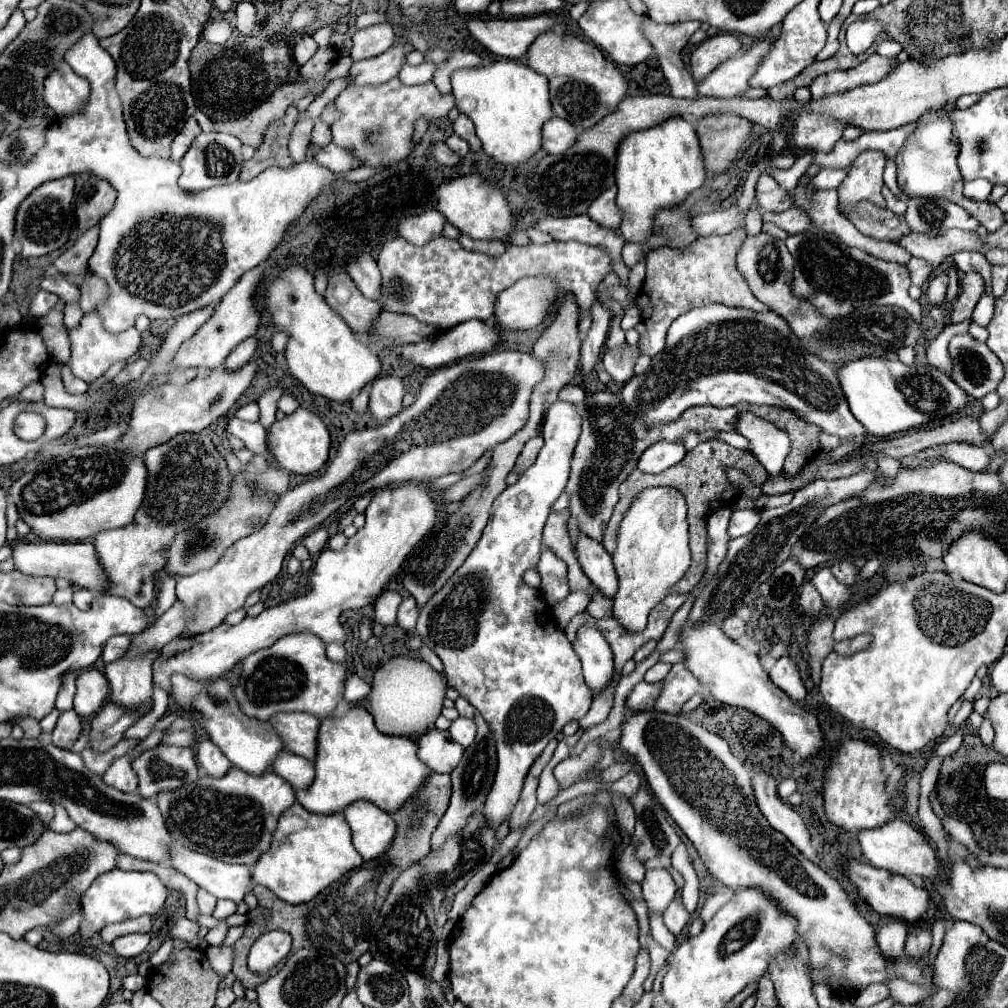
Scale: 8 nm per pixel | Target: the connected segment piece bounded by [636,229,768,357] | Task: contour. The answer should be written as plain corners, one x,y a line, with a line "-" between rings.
740,229
722,237
700,237
700,241
684,251
670,251
666,247
650,251
650,255
646,257
646,279
636,299
642,311
642,321
646,325
646,333
640,335
638,341
640,353
648,357
660,353
664,349
666,331
672,321
688,313
692,307
700,307
702,303
724,303
728,307
744,307
752,311
768,309
760,301
756,301
746,279
736,267
736,255
744,239
744,229

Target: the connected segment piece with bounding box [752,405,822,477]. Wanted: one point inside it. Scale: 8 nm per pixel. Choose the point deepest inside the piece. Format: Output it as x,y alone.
804,436

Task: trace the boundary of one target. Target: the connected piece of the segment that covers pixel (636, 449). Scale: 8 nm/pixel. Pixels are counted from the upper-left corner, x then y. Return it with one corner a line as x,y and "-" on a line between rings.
606,391
592,393
588,397
588,407
580,405
578,411
584,419
582,435
574,449
566,493
572,495
570,511
572,517
578,521
578,527
588,537
598,541
602,541
602,533
612,517
614,505
618,503
618,487
636,467
644,449
648,449
652,443
660,439
668,439
668,441
682,439
688,431
696,431
702,435
702,439
710,439
718,431
732,431
732,419
736,419
736,407
734,411
728,409
692,411
690,407
676,423
668,423
668,427
654,427
652,431
644,431
640,423
636,423
636,419
632,419
632,415
628,415
624,407
620,407
620,397

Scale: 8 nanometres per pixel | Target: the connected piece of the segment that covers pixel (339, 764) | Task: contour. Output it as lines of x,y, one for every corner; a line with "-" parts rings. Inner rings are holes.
352,707
342,717
322,719
316,745
316,777
310,787
296,791
298,803
312,813
338,813
356,799
368,799
386,813
392,813
430,773
416,757
416,743
408,737
380,733
364,707

